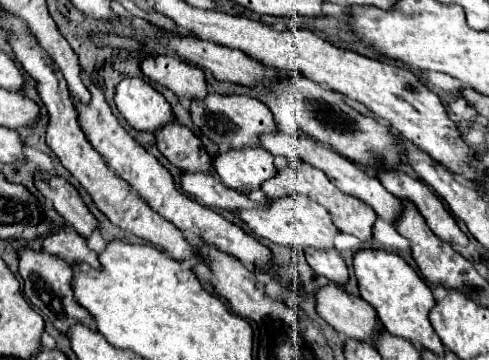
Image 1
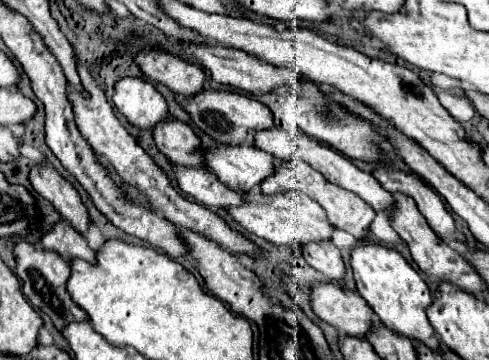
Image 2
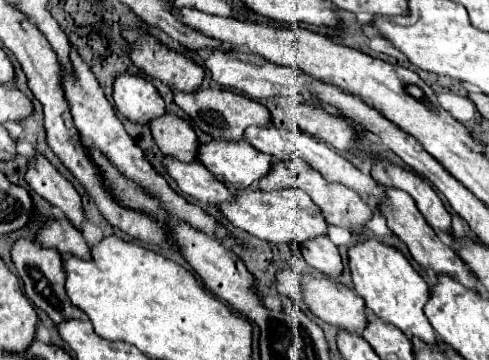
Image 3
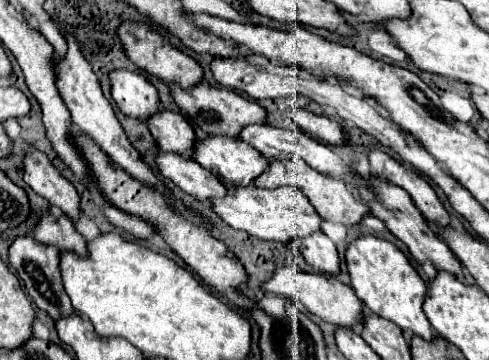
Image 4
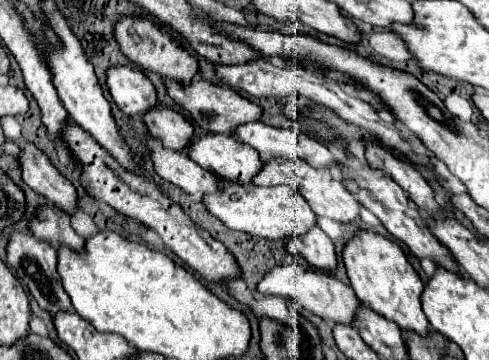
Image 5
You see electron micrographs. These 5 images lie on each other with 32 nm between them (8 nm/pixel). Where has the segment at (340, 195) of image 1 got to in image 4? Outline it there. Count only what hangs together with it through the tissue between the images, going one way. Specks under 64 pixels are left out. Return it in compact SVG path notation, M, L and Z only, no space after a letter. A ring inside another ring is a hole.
M270 160L266 172L254 184L260 188L294 186L300 192L304 192L304 196L308 196L308 200L312 202L312 206L316 208L316 212L322 218L344 224L344 226L358 224L362 220L364 212L368 212L366 204L342 180L332 180L332 176L324 176L324 172L316 172L314 168L304 164L304 160Z

